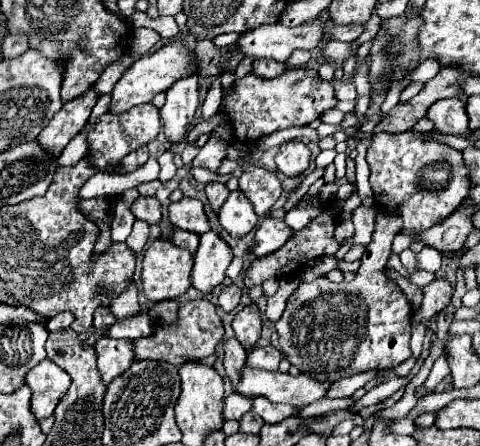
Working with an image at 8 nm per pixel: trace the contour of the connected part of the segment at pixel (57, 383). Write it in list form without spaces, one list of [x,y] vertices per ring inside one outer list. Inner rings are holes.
[[[43,359],[25,375],[25,383],[31,387],[31,413],[35,419],[53,415],[57,403],[71,385],[69,373],[57,367],[53,361]]]

